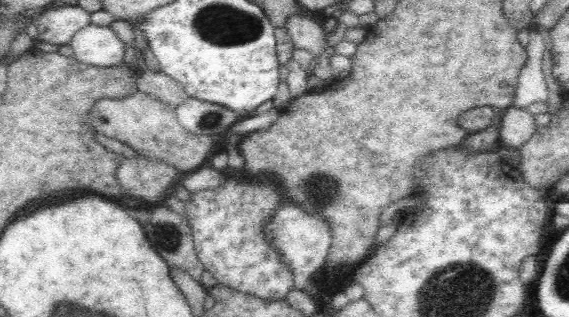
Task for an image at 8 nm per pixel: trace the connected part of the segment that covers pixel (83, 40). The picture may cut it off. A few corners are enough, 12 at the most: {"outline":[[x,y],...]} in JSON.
{"outline":[[89,23],[72,37],[74,59],[109,67],[125,60],[124,43]]}

